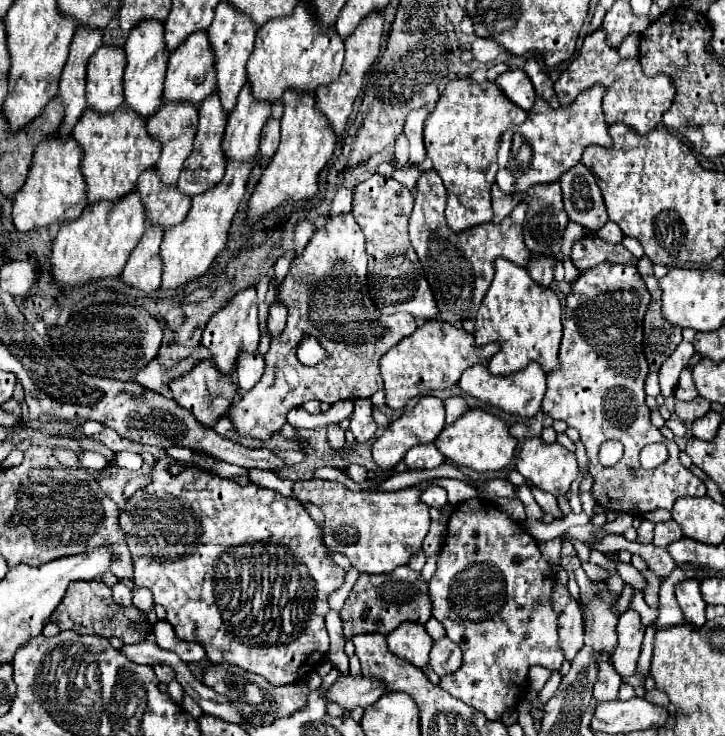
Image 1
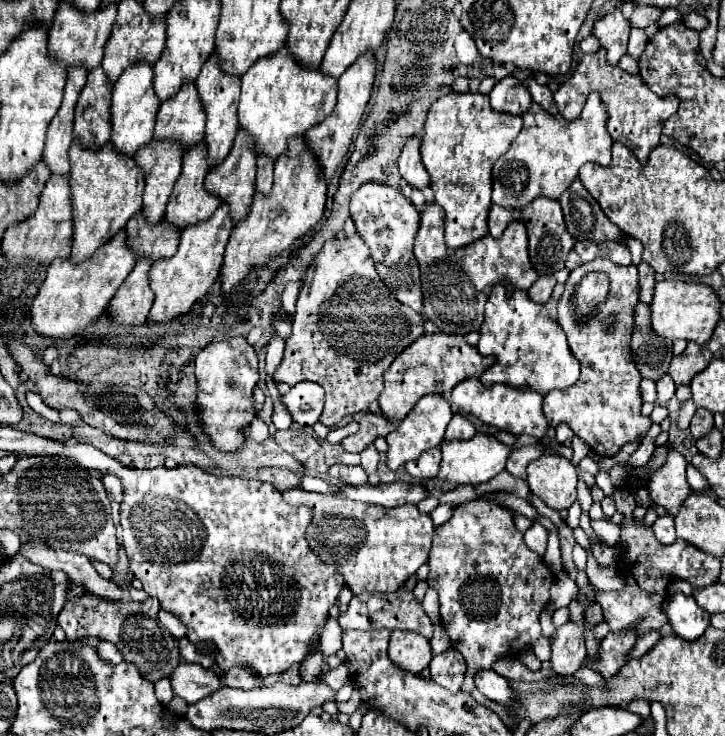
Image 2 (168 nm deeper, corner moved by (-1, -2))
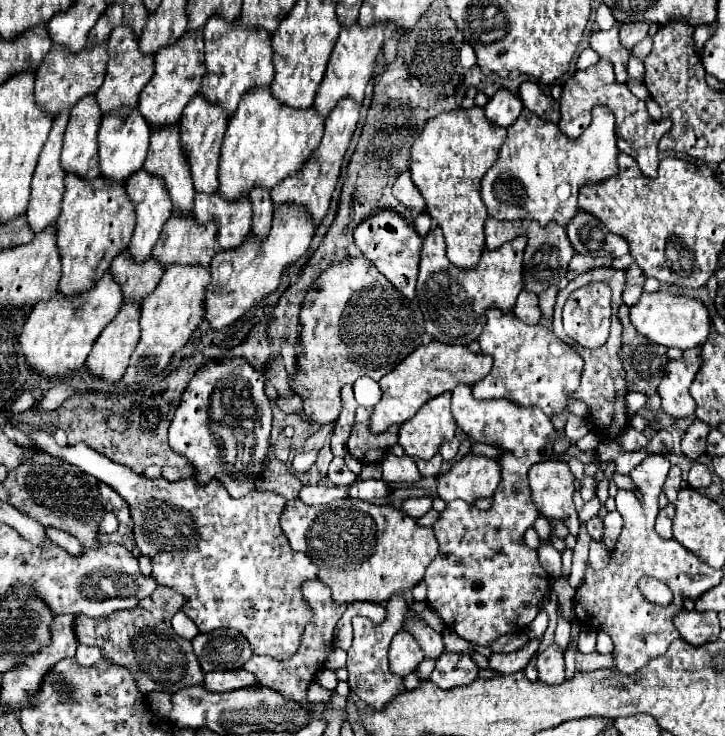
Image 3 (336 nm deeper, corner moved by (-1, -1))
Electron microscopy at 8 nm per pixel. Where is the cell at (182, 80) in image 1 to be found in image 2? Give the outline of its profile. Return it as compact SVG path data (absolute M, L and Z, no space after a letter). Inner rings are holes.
M185 84L173 100L165 100L157 114L155 138L179 138L187 148L201 142L205 136L205 112L197 100L197 86Z

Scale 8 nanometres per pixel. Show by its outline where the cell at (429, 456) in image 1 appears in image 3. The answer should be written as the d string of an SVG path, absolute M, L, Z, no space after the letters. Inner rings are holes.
M437 453L429 461L417 461L417 467L419 467L419 471L421 471L423 477L435 477L437 471L439 471L439 467L441 467L441 463L443 463L443 457Z

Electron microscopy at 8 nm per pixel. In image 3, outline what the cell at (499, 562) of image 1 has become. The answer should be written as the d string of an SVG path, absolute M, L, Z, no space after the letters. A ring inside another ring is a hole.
M457 387L453 391L451 409L457 427L473 443L487 443L503 451L503 455L497 457L501 465L501 483L493 495L493 507L489 511L470 506L461 499L455 499L446 506L439 519L433 523L433 531L439 541L439 555L427 567L423 581L427 585L427 605L439 613L445 625L451 627L461 639L489 647L497 637L517 634L526 628L539 613L539 603L549 593L549 575L539 565L537 551L525 545L523 533L539 517L531 501L527 471L531 465L551 457L557 431L551 419L539 407L515 407L513 403L507 403L507 399L477 401L471 395L471 387Z

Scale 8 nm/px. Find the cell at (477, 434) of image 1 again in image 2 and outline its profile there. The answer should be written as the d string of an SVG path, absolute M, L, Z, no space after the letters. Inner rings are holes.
M477 432L471 440L445 440L441 442L441 470L439 478L441 480L451 480L457 484L481 484L497 476L501 470L505 470L505 462L509 454L513 452L513 446L501 444L495 436Z

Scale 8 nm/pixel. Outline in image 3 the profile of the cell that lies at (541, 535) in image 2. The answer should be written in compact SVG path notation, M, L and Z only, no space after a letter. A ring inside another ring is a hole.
M541 545L539 547L539 563L541 567L551 575L559 577L561 575L561 553L553 545Z

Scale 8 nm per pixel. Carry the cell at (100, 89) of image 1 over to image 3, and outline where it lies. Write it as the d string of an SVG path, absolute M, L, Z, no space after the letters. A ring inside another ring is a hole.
M87 95L71 109L69 125L63 139L61 167L65 173L85 177L87 181L99 175L97 159L97 131L101 123L101 111L95 95Z

